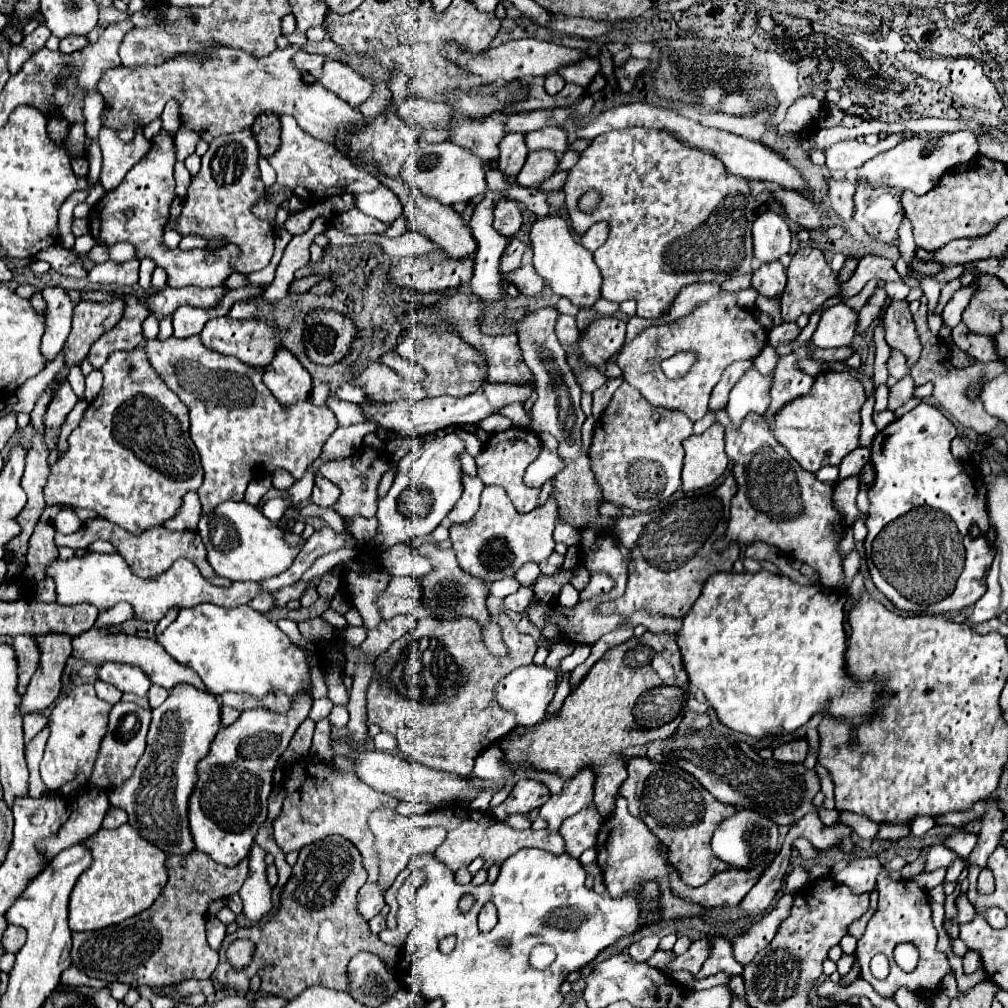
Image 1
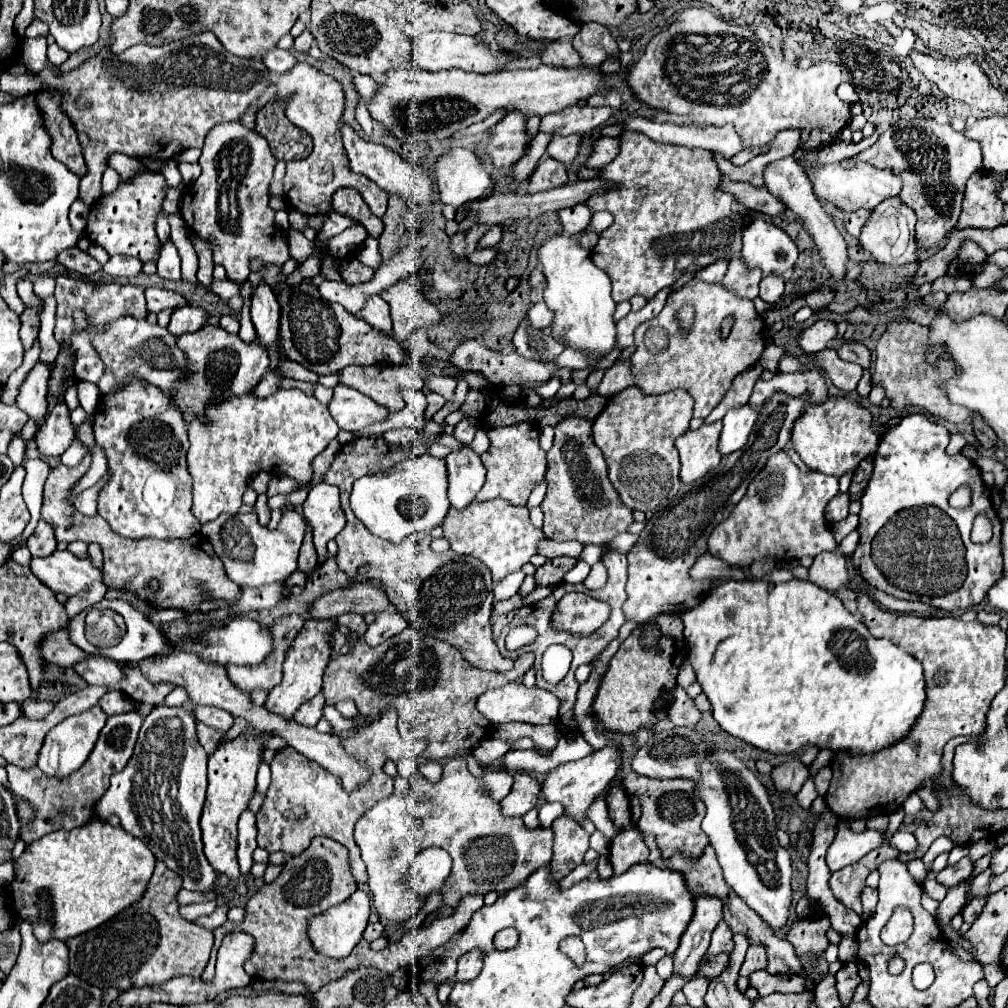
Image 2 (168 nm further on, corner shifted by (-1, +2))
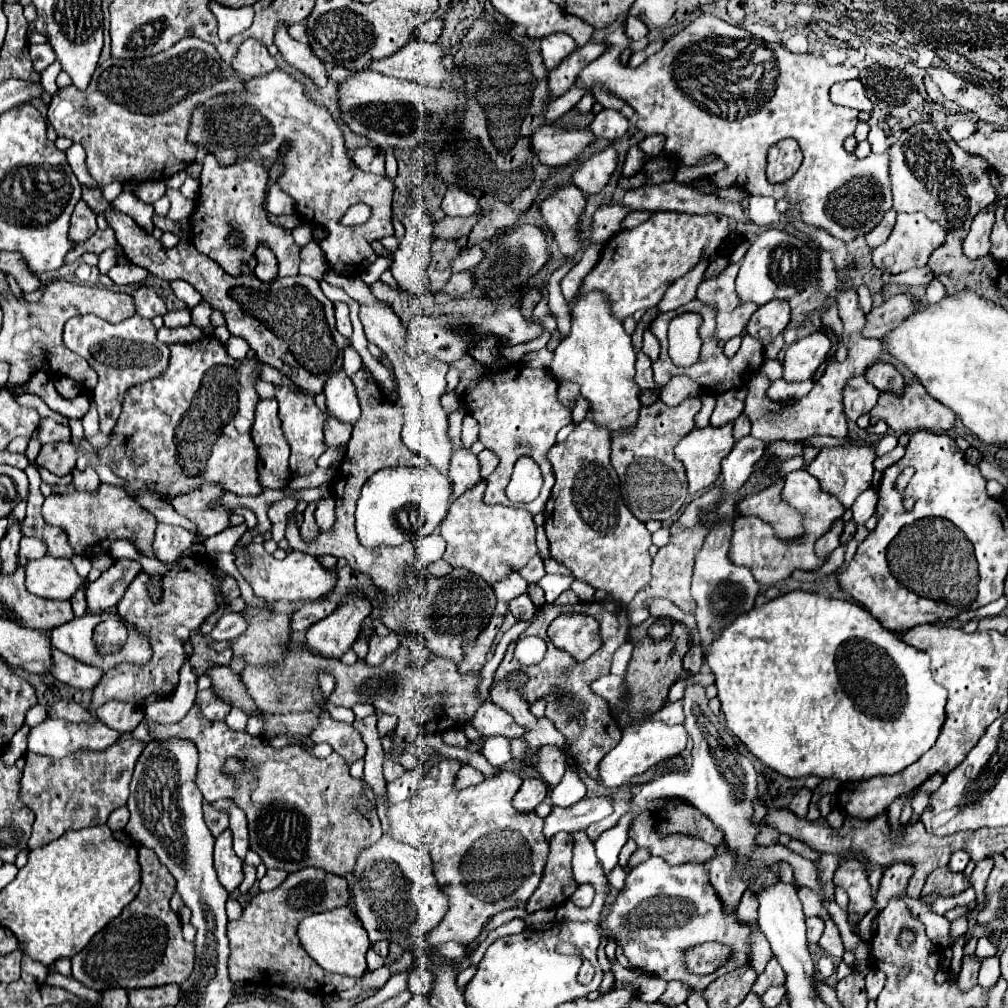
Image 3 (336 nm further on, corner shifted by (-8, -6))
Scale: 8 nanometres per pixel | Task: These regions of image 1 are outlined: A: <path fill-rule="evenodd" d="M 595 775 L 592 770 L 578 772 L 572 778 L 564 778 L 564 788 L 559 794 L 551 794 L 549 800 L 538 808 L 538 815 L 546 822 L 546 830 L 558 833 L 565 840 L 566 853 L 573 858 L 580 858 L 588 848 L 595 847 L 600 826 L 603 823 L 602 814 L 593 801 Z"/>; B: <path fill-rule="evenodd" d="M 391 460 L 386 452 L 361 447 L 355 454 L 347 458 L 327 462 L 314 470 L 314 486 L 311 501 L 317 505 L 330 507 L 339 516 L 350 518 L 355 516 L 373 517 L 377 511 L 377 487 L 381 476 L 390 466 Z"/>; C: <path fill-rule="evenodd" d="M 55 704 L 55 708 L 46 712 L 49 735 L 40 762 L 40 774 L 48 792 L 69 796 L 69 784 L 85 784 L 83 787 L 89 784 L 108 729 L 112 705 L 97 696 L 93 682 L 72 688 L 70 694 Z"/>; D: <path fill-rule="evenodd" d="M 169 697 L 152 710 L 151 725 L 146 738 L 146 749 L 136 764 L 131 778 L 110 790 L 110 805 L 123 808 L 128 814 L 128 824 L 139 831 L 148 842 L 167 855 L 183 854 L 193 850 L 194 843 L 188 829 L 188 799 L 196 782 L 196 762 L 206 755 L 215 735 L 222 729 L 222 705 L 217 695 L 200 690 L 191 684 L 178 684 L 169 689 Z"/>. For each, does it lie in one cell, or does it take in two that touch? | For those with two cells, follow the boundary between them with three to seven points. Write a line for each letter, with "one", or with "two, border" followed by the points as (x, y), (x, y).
A: two, border (592, 802), (589, 802), (579, 811), (567, 817), (559, 826), (558, 832)
B: two, border (316, 468), (339, 490), (338, 497), (329, 506)
C: one
D: one

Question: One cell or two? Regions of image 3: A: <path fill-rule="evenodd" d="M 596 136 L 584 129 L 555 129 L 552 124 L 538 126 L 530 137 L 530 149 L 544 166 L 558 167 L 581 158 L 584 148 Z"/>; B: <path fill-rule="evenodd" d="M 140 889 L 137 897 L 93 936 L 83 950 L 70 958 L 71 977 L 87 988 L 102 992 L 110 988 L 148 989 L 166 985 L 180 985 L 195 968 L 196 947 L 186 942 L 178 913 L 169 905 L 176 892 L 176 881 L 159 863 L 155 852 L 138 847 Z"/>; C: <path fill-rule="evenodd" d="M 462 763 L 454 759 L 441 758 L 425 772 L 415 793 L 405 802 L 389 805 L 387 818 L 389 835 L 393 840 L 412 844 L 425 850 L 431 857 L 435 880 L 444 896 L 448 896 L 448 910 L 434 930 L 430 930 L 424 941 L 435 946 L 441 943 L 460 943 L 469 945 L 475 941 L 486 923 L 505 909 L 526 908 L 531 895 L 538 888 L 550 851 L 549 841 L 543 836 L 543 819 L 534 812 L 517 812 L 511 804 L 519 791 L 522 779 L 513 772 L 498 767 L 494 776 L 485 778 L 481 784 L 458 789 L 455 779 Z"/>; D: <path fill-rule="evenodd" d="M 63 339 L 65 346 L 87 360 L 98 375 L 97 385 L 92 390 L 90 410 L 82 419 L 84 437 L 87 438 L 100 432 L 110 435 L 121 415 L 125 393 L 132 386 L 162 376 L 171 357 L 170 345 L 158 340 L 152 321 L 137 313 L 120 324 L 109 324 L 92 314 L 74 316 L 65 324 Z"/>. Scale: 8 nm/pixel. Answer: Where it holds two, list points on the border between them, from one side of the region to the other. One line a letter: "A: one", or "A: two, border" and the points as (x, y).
A: one
B: one
C: one
D: two, border (93, 399), (97, 415), (100, 431)

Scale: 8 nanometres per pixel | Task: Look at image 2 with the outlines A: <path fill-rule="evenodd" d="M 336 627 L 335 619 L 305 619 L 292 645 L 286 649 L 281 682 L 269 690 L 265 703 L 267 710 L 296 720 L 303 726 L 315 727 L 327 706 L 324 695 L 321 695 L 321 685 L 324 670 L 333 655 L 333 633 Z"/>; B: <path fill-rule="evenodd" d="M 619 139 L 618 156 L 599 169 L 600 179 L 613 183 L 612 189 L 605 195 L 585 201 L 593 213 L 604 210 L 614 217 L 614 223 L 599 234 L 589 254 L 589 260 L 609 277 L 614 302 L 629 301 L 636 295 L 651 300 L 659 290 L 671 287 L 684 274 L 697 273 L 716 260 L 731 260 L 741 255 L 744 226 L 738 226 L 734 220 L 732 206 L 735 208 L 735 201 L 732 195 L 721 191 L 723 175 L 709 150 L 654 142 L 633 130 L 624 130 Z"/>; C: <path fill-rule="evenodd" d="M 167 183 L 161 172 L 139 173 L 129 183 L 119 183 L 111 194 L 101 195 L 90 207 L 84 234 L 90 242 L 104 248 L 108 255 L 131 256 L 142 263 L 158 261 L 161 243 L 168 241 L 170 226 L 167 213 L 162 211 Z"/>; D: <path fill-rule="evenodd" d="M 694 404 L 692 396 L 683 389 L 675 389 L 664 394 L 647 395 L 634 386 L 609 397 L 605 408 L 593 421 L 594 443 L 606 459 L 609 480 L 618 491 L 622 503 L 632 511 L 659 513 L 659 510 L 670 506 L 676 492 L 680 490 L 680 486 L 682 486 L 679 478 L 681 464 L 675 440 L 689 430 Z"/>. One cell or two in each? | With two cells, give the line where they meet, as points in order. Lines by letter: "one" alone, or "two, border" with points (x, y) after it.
A: two, border (320, 693), (316, 693), (305, 701), (293, 713), (293, 718)
B: one
C: two, border (161, 210), (154, 221), (156, 235), (161, 242)
D: one

